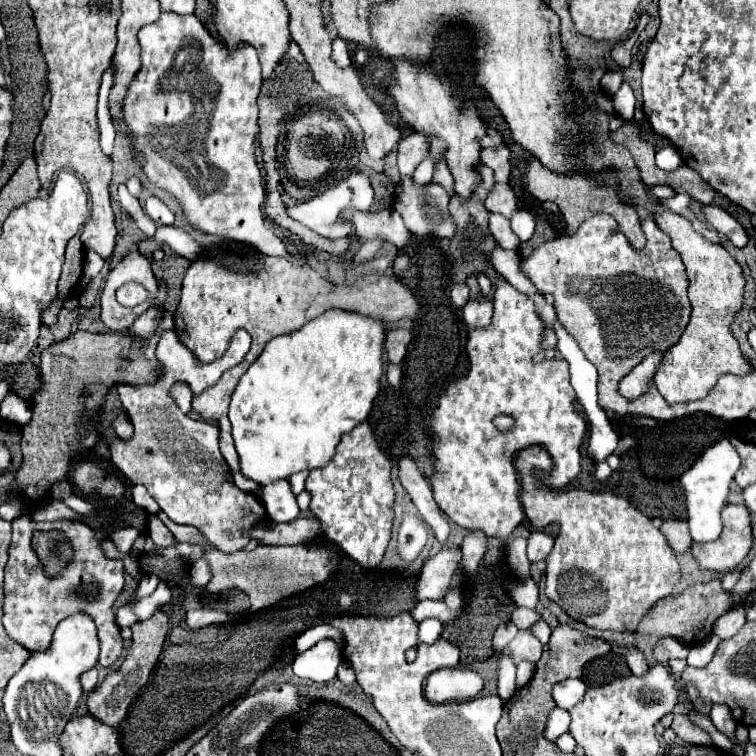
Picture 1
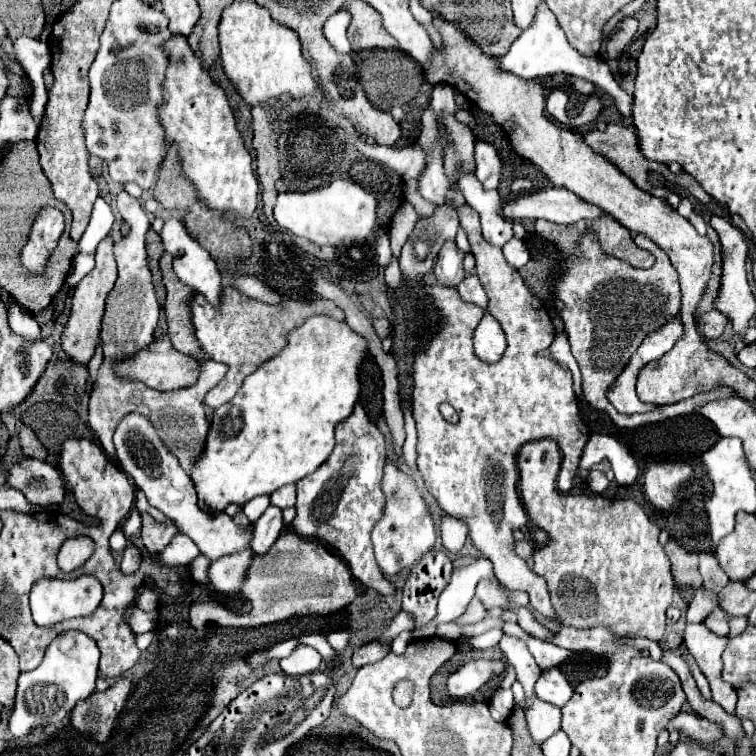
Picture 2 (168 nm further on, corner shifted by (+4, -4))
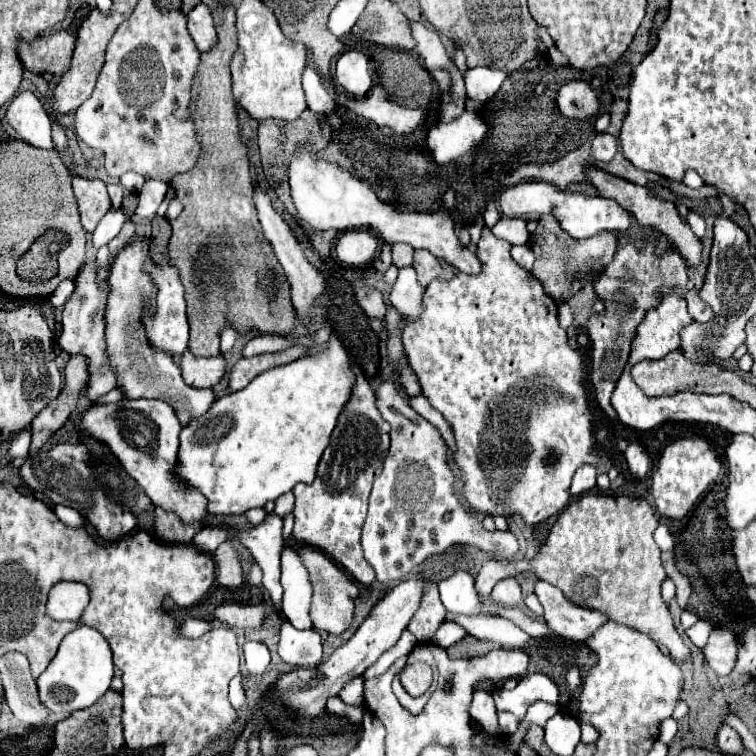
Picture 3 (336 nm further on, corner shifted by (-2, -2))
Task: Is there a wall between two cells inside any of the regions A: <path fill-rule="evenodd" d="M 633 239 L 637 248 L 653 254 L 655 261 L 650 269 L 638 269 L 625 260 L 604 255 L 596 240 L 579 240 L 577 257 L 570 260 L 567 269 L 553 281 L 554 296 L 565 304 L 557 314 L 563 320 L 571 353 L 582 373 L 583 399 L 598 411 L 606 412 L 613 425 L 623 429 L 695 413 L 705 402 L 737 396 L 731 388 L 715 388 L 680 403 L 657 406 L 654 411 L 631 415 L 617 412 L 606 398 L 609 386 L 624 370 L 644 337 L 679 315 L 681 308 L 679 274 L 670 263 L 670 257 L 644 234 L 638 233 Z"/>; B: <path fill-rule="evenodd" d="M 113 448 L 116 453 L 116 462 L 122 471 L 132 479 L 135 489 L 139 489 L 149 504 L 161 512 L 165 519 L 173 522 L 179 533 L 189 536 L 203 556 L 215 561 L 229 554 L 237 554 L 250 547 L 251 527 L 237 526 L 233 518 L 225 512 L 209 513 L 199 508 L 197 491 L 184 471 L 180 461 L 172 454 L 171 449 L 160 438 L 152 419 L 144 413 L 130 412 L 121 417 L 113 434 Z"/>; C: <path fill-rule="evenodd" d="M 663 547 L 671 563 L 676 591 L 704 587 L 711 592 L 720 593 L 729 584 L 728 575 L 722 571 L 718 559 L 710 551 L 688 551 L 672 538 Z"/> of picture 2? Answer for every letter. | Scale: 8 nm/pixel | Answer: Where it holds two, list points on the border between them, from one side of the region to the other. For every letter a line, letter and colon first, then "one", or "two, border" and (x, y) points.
A: one
B: one
C: two, border (699, 553), (698, 571), (702, 578), (703, 586)

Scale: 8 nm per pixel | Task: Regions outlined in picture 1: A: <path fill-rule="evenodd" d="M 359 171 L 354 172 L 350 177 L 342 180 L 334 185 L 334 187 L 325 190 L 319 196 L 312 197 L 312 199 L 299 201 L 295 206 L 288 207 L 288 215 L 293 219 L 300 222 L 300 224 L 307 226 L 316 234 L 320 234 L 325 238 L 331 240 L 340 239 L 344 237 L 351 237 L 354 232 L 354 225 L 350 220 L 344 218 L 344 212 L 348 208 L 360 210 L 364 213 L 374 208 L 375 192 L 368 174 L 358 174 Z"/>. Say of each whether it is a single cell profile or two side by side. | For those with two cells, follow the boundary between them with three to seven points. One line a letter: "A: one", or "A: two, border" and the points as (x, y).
A: one

